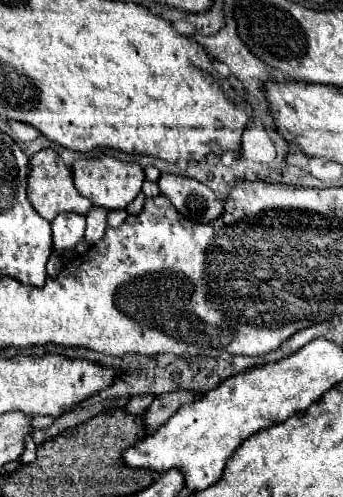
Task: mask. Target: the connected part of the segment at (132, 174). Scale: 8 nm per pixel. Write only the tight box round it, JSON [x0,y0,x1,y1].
[72,155,144,209]

